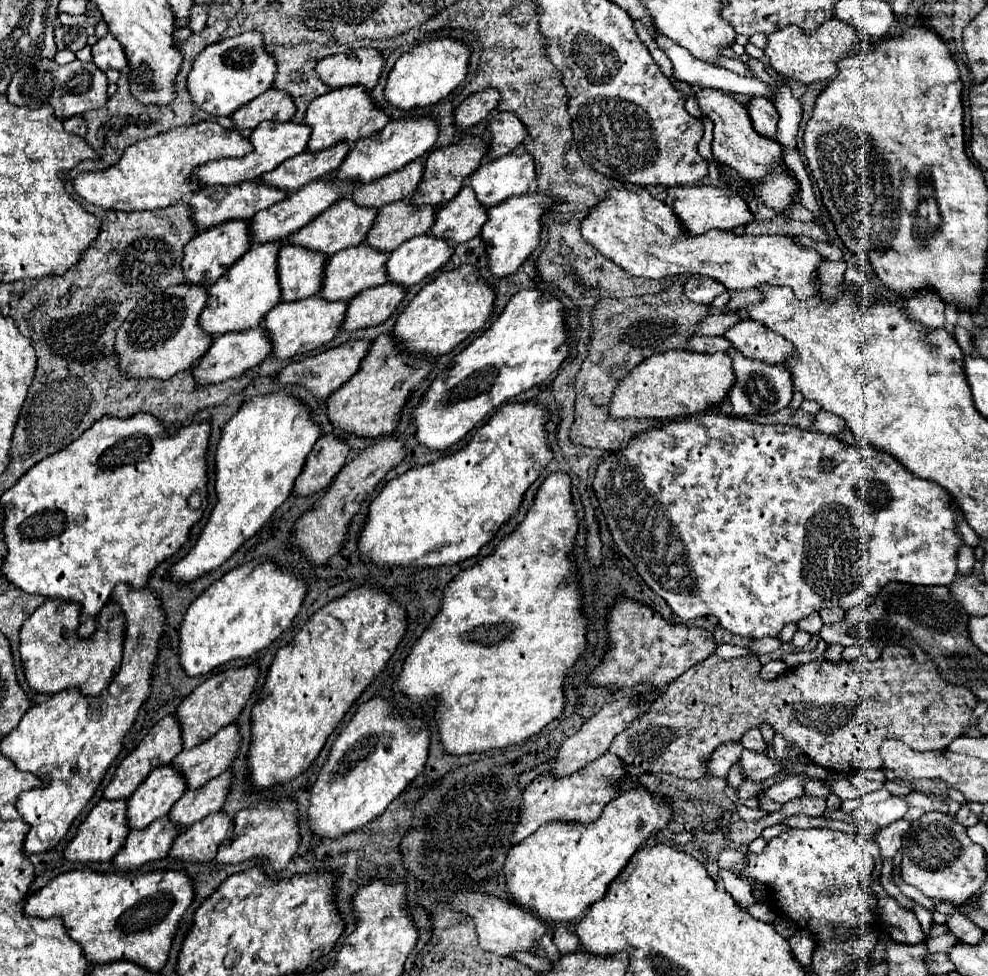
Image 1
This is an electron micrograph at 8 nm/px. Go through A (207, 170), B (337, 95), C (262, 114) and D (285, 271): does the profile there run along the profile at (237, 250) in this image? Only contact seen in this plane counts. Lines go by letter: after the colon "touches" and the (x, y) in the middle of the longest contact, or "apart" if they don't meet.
A: apart
B: apart
C: apart
D: apart

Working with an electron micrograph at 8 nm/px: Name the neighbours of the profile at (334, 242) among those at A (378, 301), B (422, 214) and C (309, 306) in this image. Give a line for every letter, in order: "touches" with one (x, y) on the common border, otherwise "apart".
A: apart
B: touches (372, 224)
C: apart

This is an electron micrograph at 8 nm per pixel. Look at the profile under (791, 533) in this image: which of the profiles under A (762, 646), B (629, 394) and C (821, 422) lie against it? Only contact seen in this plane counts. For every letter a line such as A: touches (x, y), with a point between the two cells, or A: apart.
A: touches (766, 636)
B: touches (693, 415)
C: touches (821, 432)

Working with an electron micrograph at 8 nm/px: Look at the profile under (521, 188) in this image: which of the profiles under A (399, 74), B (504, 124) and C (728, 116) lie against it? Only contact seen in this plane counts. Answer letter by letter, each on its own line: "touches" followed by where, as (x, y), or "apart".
A: apart
B: touches (504, 155)
C: apart

